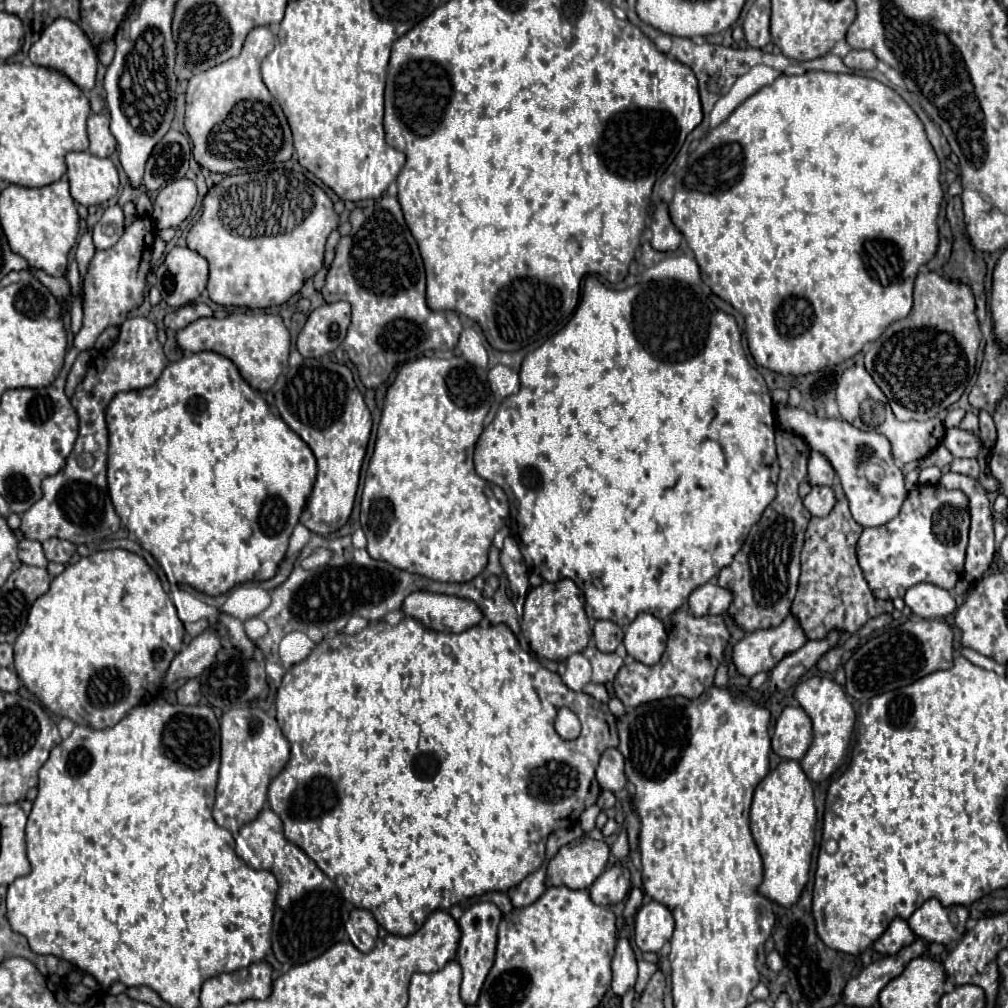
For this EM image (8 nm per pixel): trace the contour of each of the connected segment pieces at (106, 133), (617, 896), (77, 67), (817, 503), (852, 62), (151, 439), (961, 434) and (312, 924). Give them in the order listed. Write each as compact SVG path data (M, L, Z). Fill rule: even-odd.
M90 115L88 119L88 137L90 137L90 153L96 157L110 157L116 151L116 139L110 133L108 115Z
M622 865L608 867L590 887L590 897L596 905L620 903L628 897L630 891L630 873Z
M56 19L48 29L44 29L40 39L30 47L28 57L34 65L48 67L48 69L54 69L54 71L66 75L82 91L90 91L96 83L96 69L98 69L96 49L88 41L88 37L84 35L84 31L78 27L78 23L74 23L74 21Z
M812 487L812 491L804 497L804 507L814 517L826 517L836 503L834 491L830 487Z
M852 49L846 57L844 57L844 65L850 67L850 69L856 69L856 71L870 71L870 69L876 69L876 55L872 51L856 51Z
M202 351L170 363L154 385L140 391L118 393L106 409L106 423L110 433L108 491L114 509L121 519L122 527L128 531L128 538L139 542L146 551L154 555L154 559L162 565L162 570L171 584L190 585L206 595L224 595L240 583L266 581L276 575L278 565L286 557L288 539L314 487L316 459L310 447L278 415L270 411L262 395L242 379L236 365L228 357L212 351Z
M948 429L946 437L942 441L946 445L946 449L954 455L954 457L978 457L982 441L976 433L972 431L964 431L964 429Z
M264 809L252 823L239 829L234 839L235 851L246 865L252 869L266 869L278 879L272 951L280 963L308 963L338 941L344 941L346 929L342 919L342 891L298 845L286 841L282 821L272 809Z

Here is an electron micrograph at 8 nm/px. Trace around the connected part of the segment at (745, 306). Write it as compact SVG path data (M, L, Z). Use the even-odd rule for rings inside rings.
M806 71L804 75L782 73L772 85L762 87L758 93L738 105L724 123L720 123L700 141L696 151L688 157L688 173L682 179L682 187L676 187L670 203L670 217L678 231L686 237L688 247L692 241L692 251L700 265L702 281L712 289L712 293L728 301L744 315L746 339L754 361L782 375L808 375L854 357L868 341L876 341L890 323L904 319L910 313L912 287L918 269L920 265L928 263L938 249L936 221L942 197L940 161L926 139L922 121L894 89L862 75Z

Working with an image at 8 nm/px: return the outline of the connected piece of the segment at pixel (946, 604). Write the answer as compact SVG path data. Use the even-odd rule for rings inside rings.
M918 583L910 587L904 595L904 603L912 609L914 615L920 615L926 619L946 617L956 609L952 593L930 583Z

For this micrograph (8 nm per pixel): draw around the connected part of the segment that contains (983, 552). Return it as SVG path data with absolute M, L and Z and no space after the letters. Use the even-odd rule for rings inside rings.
M944 473L940 477L940 485L946 489L960 489L966 497L968 497L968 511L970 511L970 541L968 541L968 549L966 549L966 567L964 567L964 579L966 581L978 581L982 579L982 575L988 571L990 563L992 563L992 555L994 555L994 521L992 521L992 511L990 511L990 503L986 497L984 487L980 485L978 479L968 477L968 475L958 475L958 473Z

